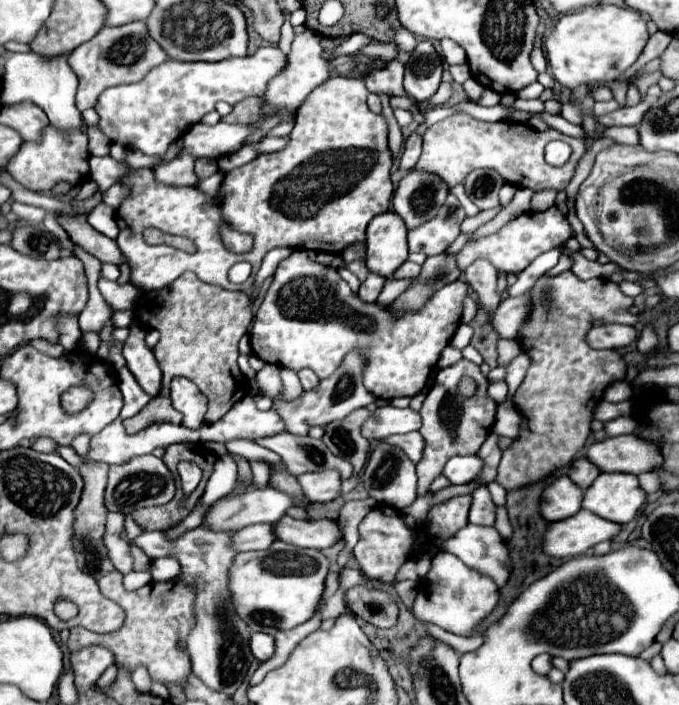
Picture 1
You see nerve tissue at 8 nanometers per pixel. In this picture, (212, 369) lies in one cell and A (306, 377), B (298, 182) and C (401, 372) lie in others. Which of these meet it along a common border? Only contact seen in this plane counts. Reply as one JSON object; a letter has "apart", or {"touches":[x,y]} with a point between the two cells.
{"A":"apart","B":{"touches":[212,284]},"C":{"touches":[251,323]}}

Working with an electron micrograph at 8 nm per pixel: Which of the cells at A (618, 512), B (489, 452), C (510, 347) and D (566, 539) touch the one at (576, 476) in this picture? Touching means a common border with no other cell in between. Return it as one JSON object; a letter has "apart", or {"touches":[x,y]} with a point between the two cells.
{"A":{"touches":[592,481]},"B":"apart","C":"apart","D":"apart"}

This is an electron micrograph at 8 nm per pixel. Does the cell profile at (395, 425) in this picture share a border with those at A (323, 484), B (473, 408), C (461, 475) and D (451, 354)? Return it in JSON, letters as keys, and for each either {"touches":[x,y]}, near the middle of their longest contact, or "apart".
{"A":"apart","B":{"touches":[420,420]},"C":"apart","D":"apart"}

